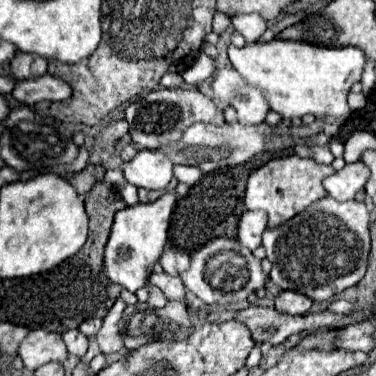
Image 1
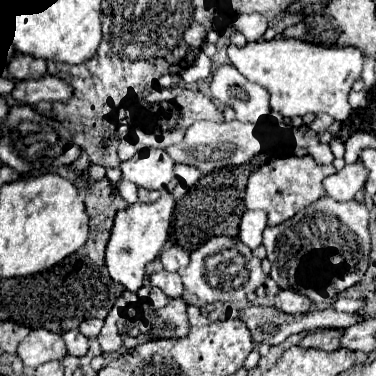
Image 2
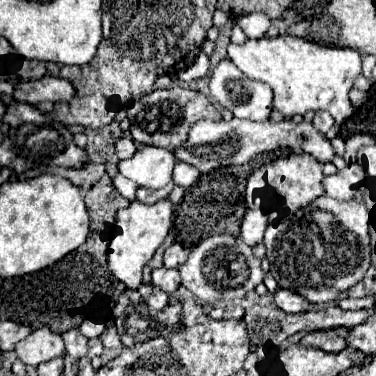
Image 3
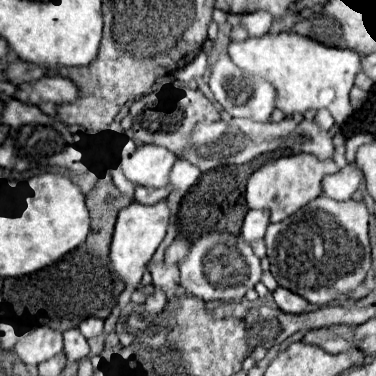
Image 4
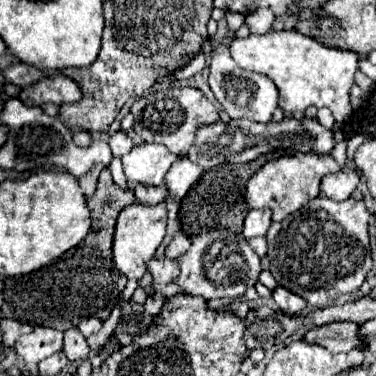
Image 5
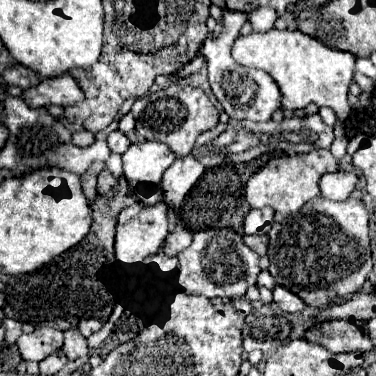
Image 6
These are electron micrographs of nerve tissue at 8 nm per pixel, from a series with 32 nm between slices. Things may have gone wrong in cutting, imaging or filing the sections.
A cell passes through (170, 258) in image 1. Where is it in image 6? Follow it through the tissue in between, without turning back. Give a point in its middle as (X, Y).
(182, 239)

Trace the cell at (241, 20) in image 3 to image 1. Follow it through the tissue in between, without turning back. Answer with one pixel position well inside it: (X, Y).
(251, 27)

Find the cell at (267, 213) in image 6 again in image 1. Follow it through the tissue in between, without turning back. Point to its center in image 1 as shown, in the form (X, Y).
(251, 225)

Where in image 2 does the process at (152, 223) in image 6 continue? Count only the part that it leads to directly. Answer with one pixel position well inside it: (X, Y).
(139, 234)

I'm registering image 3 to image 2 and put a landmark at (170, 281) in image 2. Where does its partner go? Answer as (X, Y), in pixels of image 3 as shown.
(170, 281)

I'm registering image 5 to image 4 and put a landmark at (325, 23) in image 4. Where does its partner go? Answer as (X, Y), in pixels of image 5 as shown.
(325, 23)

